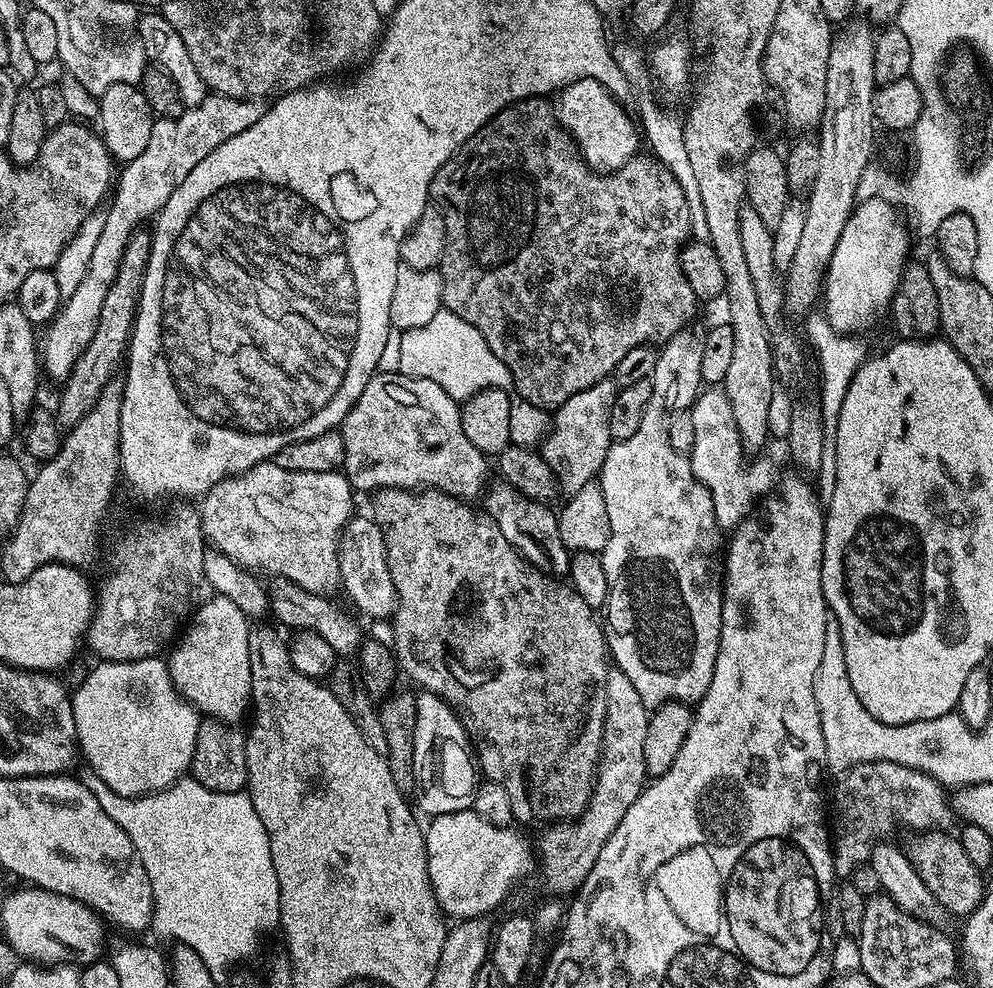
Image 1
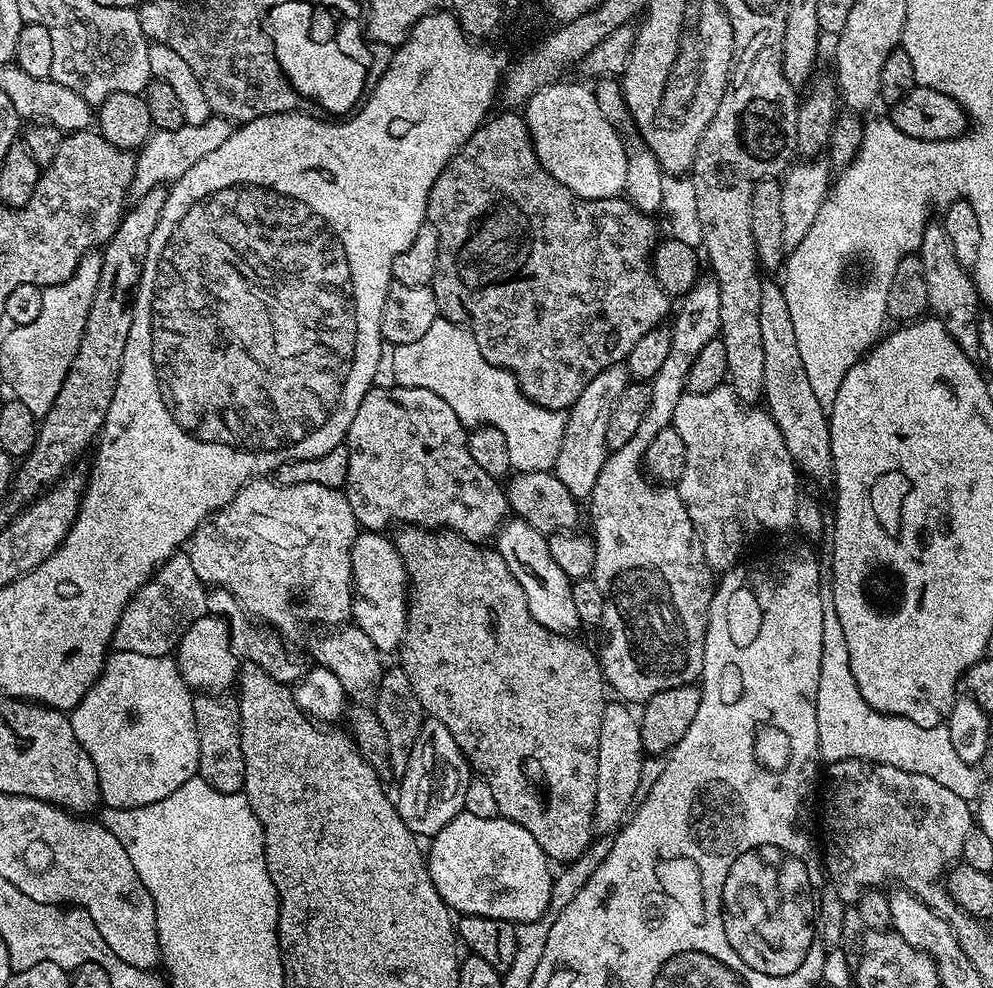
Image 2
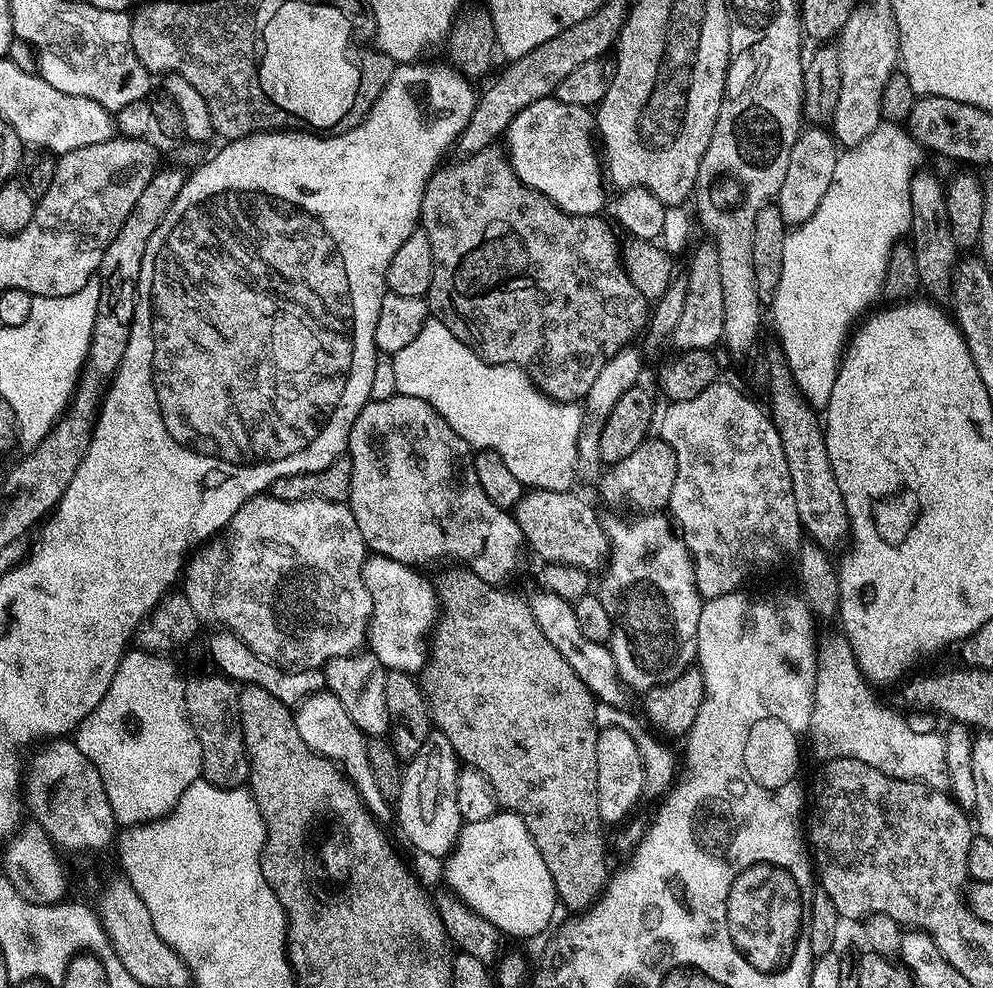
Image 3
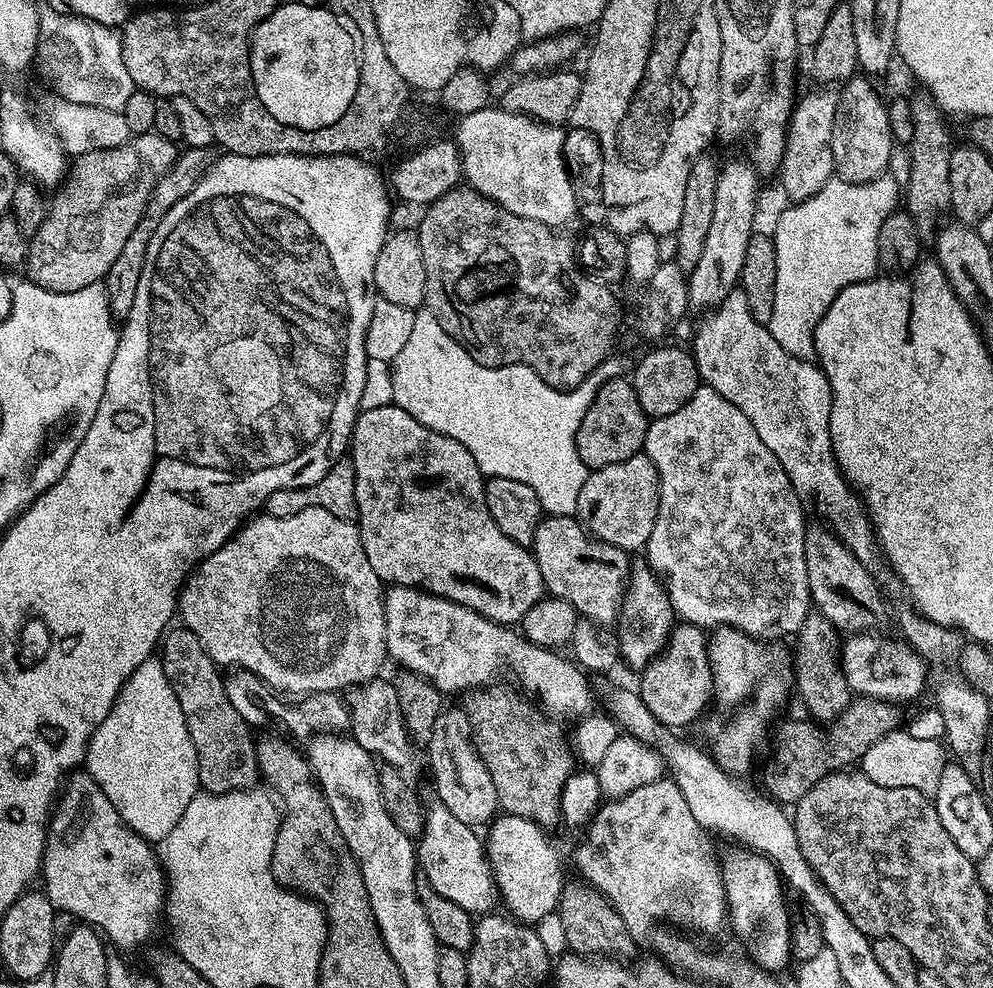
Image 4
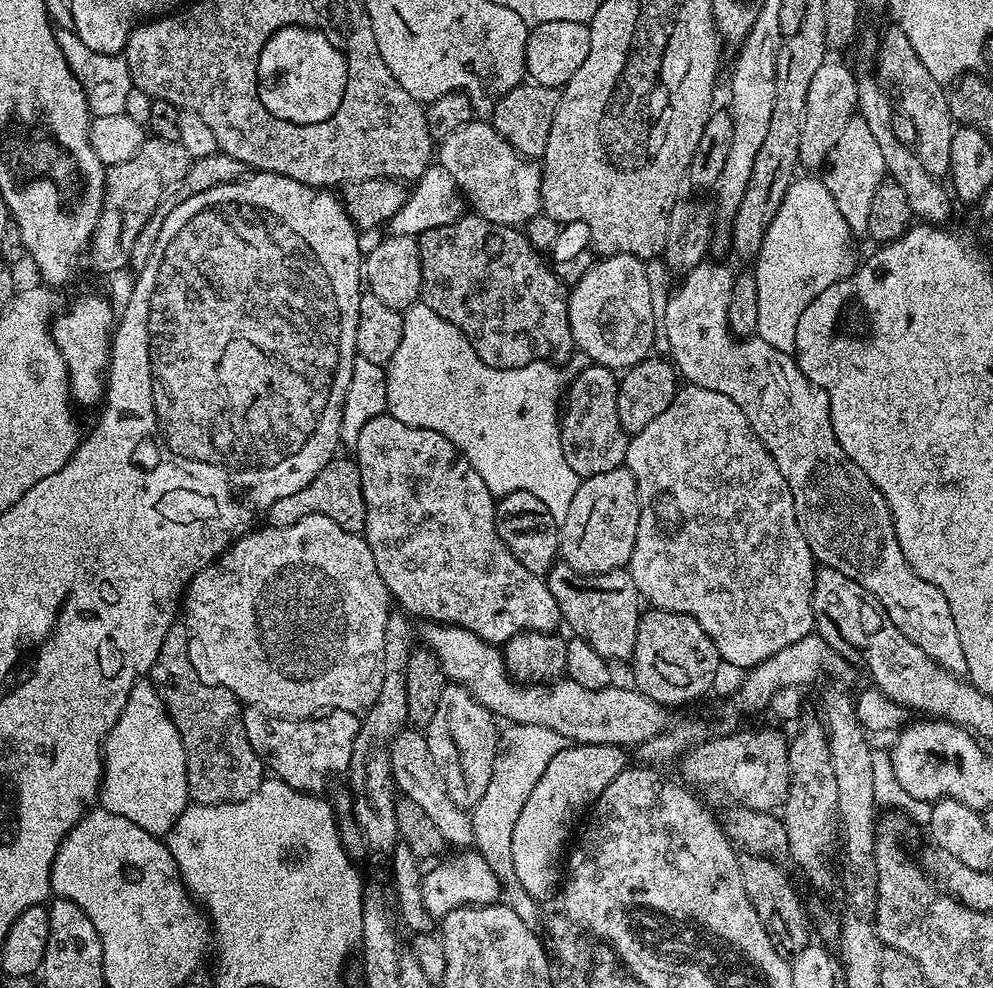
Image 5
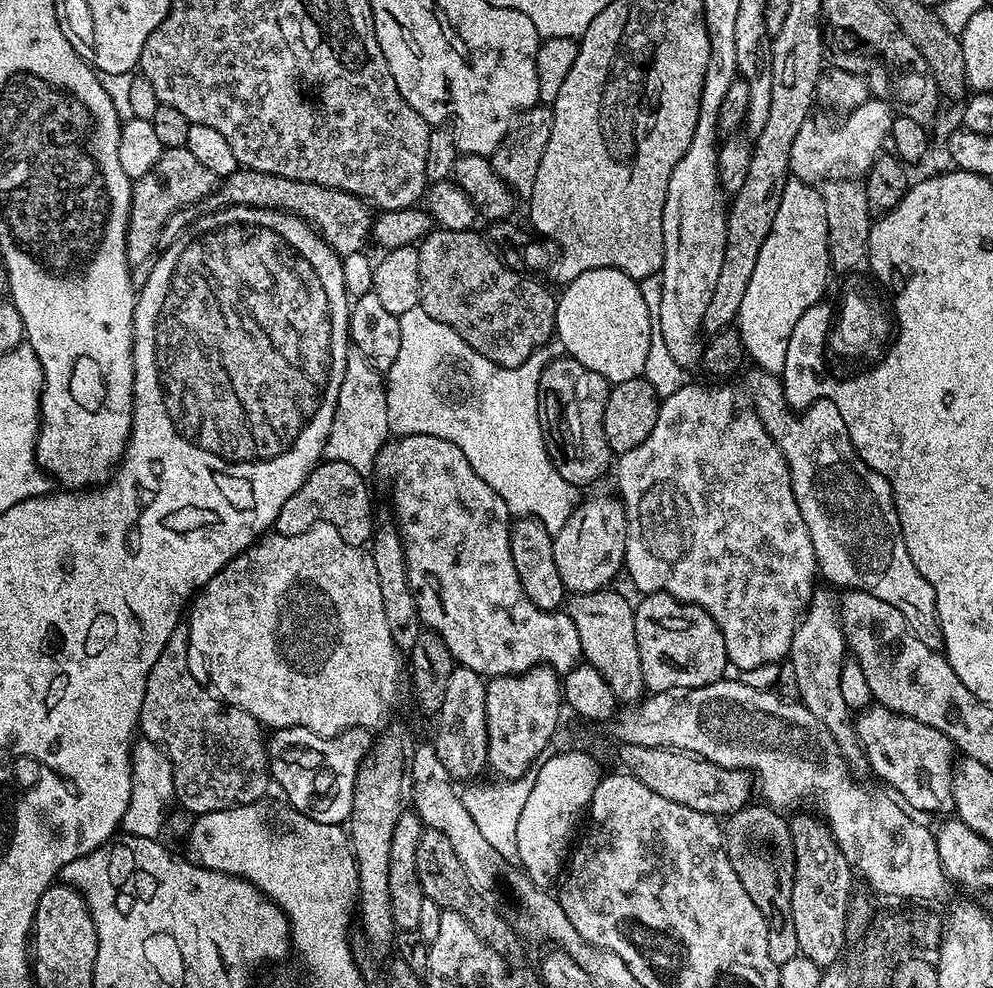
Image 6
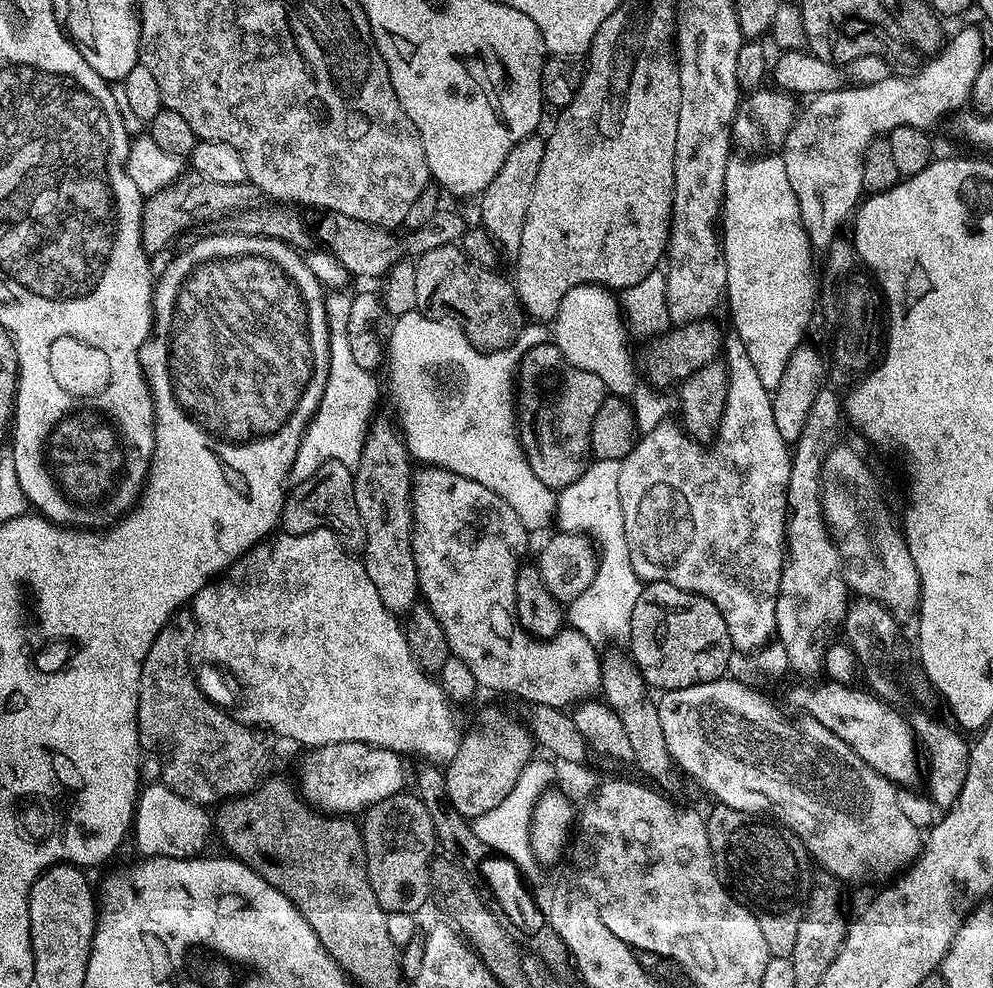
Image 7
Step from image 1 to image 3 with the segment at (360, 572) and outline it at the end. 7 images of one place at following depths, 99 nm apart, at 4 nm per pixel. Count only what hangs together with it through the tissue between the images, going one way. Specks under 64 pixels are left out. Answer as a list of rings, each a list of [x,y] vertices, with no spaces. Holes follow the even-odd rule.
[[[369,555],[364,562],[364,581],[366,590],[370,590],[372,599],[372,622],[368,625],[367,643],[370,652],[378,658],[378,662],[387,670],[394,672],[423,673],[430,657],[430,637],[438,624],[442,612],[442,601],[435,583],[424,577],[423,571],[411,568],[409,564],[394,562],[385,556]]]

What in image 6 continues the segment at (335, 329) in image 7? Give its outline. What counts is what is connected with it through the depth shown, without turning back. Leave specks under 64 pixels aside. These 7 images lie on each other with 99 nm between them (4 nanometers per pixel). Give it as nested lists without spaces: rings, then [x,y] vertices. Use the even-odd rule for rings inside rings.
[[[349,350],[346,354],[346,374],[342,378],[342,424],[344,420],[344,432],[340,432],[341,425],[334,423],[330,426],[330,434],[326,438],[326,446],[324,447],[324,460],[333,460],[334,462],[346,462],[350,466],[354,466],[354,470],[358,470],[362,474],[368,474],[376,467],[376,455],[380,452],[383,444],[388,443],[390,433],[388,431],[388,419],[386,418],[386,380],[381,373],[374,370],[374,366],[370,366],[370,362],[366,362],[366,358],[362,358],[362,354],[358,354],[355,350]]]

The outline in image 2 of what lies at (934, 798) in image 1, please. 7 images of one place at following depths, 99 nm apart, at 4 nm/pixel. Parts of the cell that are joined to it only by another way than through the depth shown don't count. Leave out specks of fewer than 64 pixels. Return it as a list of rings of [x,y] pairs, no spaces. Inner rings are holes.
[[[839,760],[833,764],[828,764],[828,781],[824,784],[824,805],[820,808],[820,832],[824,835],[824,844],[822,840],[822,868],[832,879],[831,887],[840,896],[844,902],[855,902],[860,899],[861,892],[877,887],[881,882],[879,880],[900,880],[903,887],[910,892],[915,892],[924,903],[929,904],[941,914],[948,914],[953,911],[954,905],[948,899],[948,893],[943,887],[936,885],[936,879],[943,877],[950,866],[955,865],[961,859],[960,851],[962,842],[966,842],[966,834],[974,826],[974,812],[970,807],[969,801],[963,800],[954,790],[946,790],[942,782],[934,782],[934,778],[926,778],[926,774],[914,774],[901,768],[895,768],[889,764],[875,764],[873,760]]]

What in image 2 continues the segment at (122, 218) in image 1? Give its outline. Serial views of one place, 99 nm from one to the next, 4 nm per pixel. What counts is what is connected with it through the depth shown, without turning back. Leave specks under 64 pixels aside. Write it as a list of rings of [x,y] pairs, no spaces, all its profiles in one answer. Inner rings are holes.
[[[213,114],[209,120],[201,124],[183,124],[178,130],[153,131],[136,156],[136,173],[132,179],[131,195],[137,198],[150,190],[171,185],[178,178],[182,178],[182,174],[186,174],[186,170],[190,170],[194,162],[218,150],[218,146],[222,146],[222,142],[230,138],[233,130],[233,121]]]

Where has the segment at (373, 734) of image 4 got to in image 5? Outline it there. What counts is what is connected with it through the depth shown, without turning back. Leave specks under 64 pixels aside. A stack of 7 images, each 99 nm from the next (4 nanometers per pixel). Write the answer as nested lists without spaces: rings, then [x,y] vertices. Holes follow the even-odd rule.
[[[405,730],[397,734],[392,741],[391,754],[392,777],[396,787],[405,797],[422,806],[423,812],[438,826],[439,833],[449,845],[468,846],[473,843],[472,817],[465,809],[459,808],[446,794],[446,788],[438,770],[434,766],[434,758],[430,755],[428,737],[420,730]]]

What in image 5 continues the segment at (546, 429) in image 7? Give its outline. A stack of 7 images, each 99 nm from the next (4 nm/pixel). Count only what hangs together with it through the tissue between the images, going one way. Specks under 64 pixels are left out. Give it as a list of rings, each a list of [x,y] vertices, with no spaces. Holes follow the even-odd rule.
[[[589,363],[576,376],[576,381],[566,388],[568,409],[563,409],[560,437],[562,450],[566,454],[566,462],[570,462],[570,470],[581,478],[594,474],[606,474],[606,470],[621,467],[628,458],[629,433],[624,431],[618,416],[617,373],[601,364]]]

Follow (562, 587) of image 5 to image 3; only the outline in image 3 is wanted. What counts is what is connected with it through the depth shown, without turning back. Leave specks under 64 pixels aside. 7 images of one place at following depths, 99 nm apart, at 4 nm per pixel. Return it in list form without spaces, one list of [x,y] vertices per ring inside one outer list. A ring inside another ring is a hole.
[[[541,488],[525,491],[523,498],[516,504],[514,515],[524,535],[525,545],[529,549],[533,548],[541,556],[541,561],[565,564],[588,574],[599,573],[610,555],[608,533],[605,525],[600,525],[595,510],[574,493],[572,490],[559,492]]]

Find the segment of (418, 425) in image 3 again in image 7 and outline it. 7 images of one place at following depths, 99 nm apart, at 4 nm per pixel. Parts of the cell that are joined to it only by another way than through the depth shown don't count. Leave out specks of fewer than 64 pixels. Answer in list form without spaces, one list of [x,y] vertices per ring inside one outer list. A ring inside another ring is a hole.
[[[420,466],[415,469],[412,478],[412,549],[418,570],[420,596],[426,607],[434,614],[434,618],[438,618],[438,622],[442,622],[442,630],[446,630],[449,653],[455,659],[470,665],[470,674],[474,674],[476,683],[481,689],[489,688],[492,692],[505,692],[508,696],[521,696],[522,699],[529,700],[529,705],[532,706],[541,704],[542,706],[567,709],[595,693],[592,691],[597,691],[600,688],[600,661],[602,656],[599,651],[596,653],[597,645],[593,641],[588,640],[587,637],[571,626],[565,627],[556,636],[540,640],[520,625],[520,619],[516,617],[514,586],[516,585],[518,570],[525,559],[524,551],[528,548],[528,539],[530,539],[530,533],[528,529],[522,526],[516,511],[502,498],[498,498],[498,494],[494,494],[494,490],[486,490],[486,486],[482,486],[482,482],[462,478],[462,474],[454,474],[446,468],[437,466]]]

